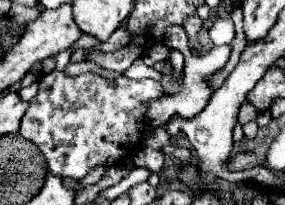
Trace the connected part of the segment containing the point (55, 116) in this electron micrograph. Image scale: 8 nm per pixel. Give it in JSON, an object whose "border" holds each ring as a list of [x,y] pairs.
{"border":[[[52,70],[40,78],[38,94],[30,100],[18,134],[40,148],[52,174],[82,180],[96,166],[112,166],[132,154],[142,138],[144,106],[160,94],[164,90],[156,80],[104,78],[92,72],[68,76],[64,70]]]}

